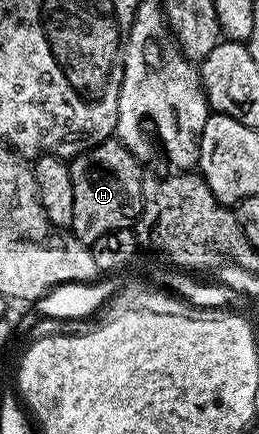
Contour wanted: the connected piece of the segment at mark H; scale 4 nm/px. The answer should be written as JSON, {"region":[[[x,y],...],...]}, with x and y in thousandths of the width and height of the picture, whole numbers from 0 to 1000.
{"region":[[[444,313],[274,366],[286,498],[270,535],[297,553],[347,562],[378,553],[378,544],[409,544],[409,535],[471,530],[521,514],[556,468],[564,417],[560,403],[541,403],[541,382],[544,366],[510,357]]]}

